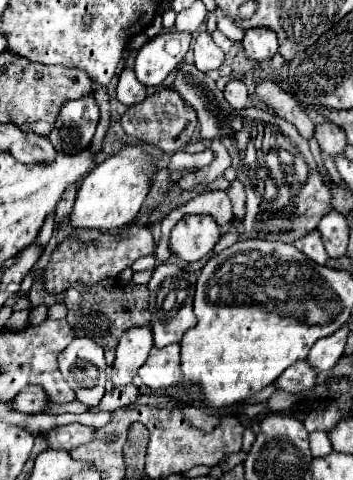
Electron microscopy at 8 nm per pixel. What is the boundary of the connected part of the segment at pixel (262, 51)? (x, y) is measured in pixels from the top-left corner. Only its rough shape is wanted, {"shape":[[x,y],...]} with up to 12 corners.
{"shape":[[267,27],[247,29],[243,49],[253,61],[271,59],[279,49]]}

